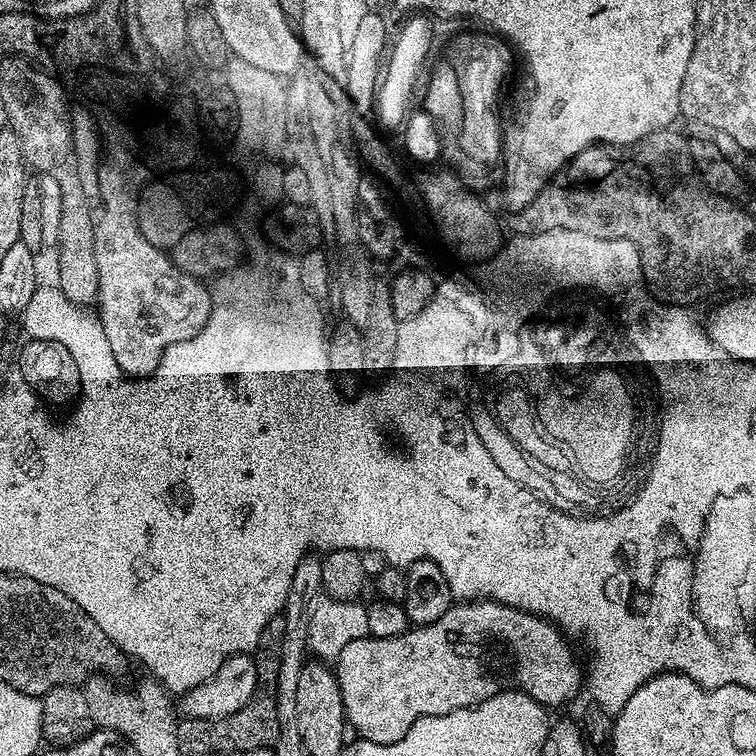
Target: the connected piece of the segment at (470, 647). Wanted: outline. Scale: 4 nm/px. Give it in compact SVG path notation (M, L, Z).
M496 600L456 602L453 603L450 610L446 610L446 614L442 614L442 618L438 618L438 622L409 627L408 632L398 638L374 638L366 635L361 640L350 642L350 646L346 646L346 650L342 650L342 654L334 662L334 671L338 686L342 690L342 702L344 703L344 715L347 723L351 727L353 724L360 731L357 733L365 740L375 744L393 744L403 738L410 730L410 726L414 726L414 722L421 720L423 716L441 716L442 714L450 714L454 710L472 708L475 704L486 702L486 698L494 698L500 692L509 690L525 692L548 710L553 710L552 708L558 707L559 704L570 703L580 692L580 668L576 665L576 656L572 653L572 648L567 642L569 643L565 633L561 632L551 620L544 616L523 612L522 609L500 604Z

